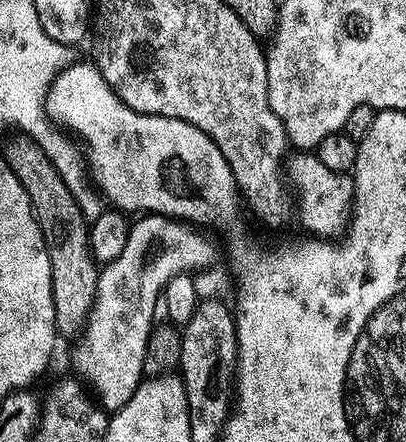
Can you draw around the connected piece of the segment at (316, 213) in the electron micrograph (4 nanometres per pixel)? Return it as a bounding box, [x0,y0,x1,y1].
[284,150,355,238]

